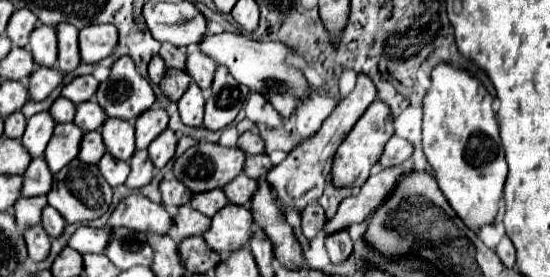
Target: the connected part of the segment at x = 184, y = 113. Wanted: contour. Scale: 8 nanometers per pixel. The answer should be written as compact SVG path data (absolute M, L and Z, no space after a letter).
M194 81L186 89L186 93L180 97L178 109L180 109L180 117L182 117L184 125L190 125L190 127L200 127L202 125L204 97L202 97L200 87Z

